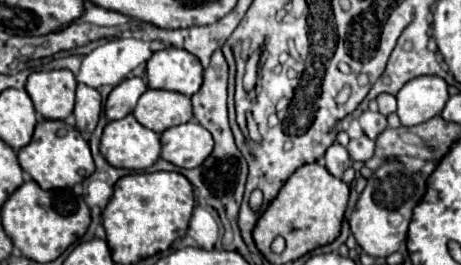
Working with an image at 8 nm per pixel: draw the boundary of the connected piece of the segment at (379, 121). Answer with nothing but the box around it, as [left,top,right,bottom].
[360,110,388,140]

